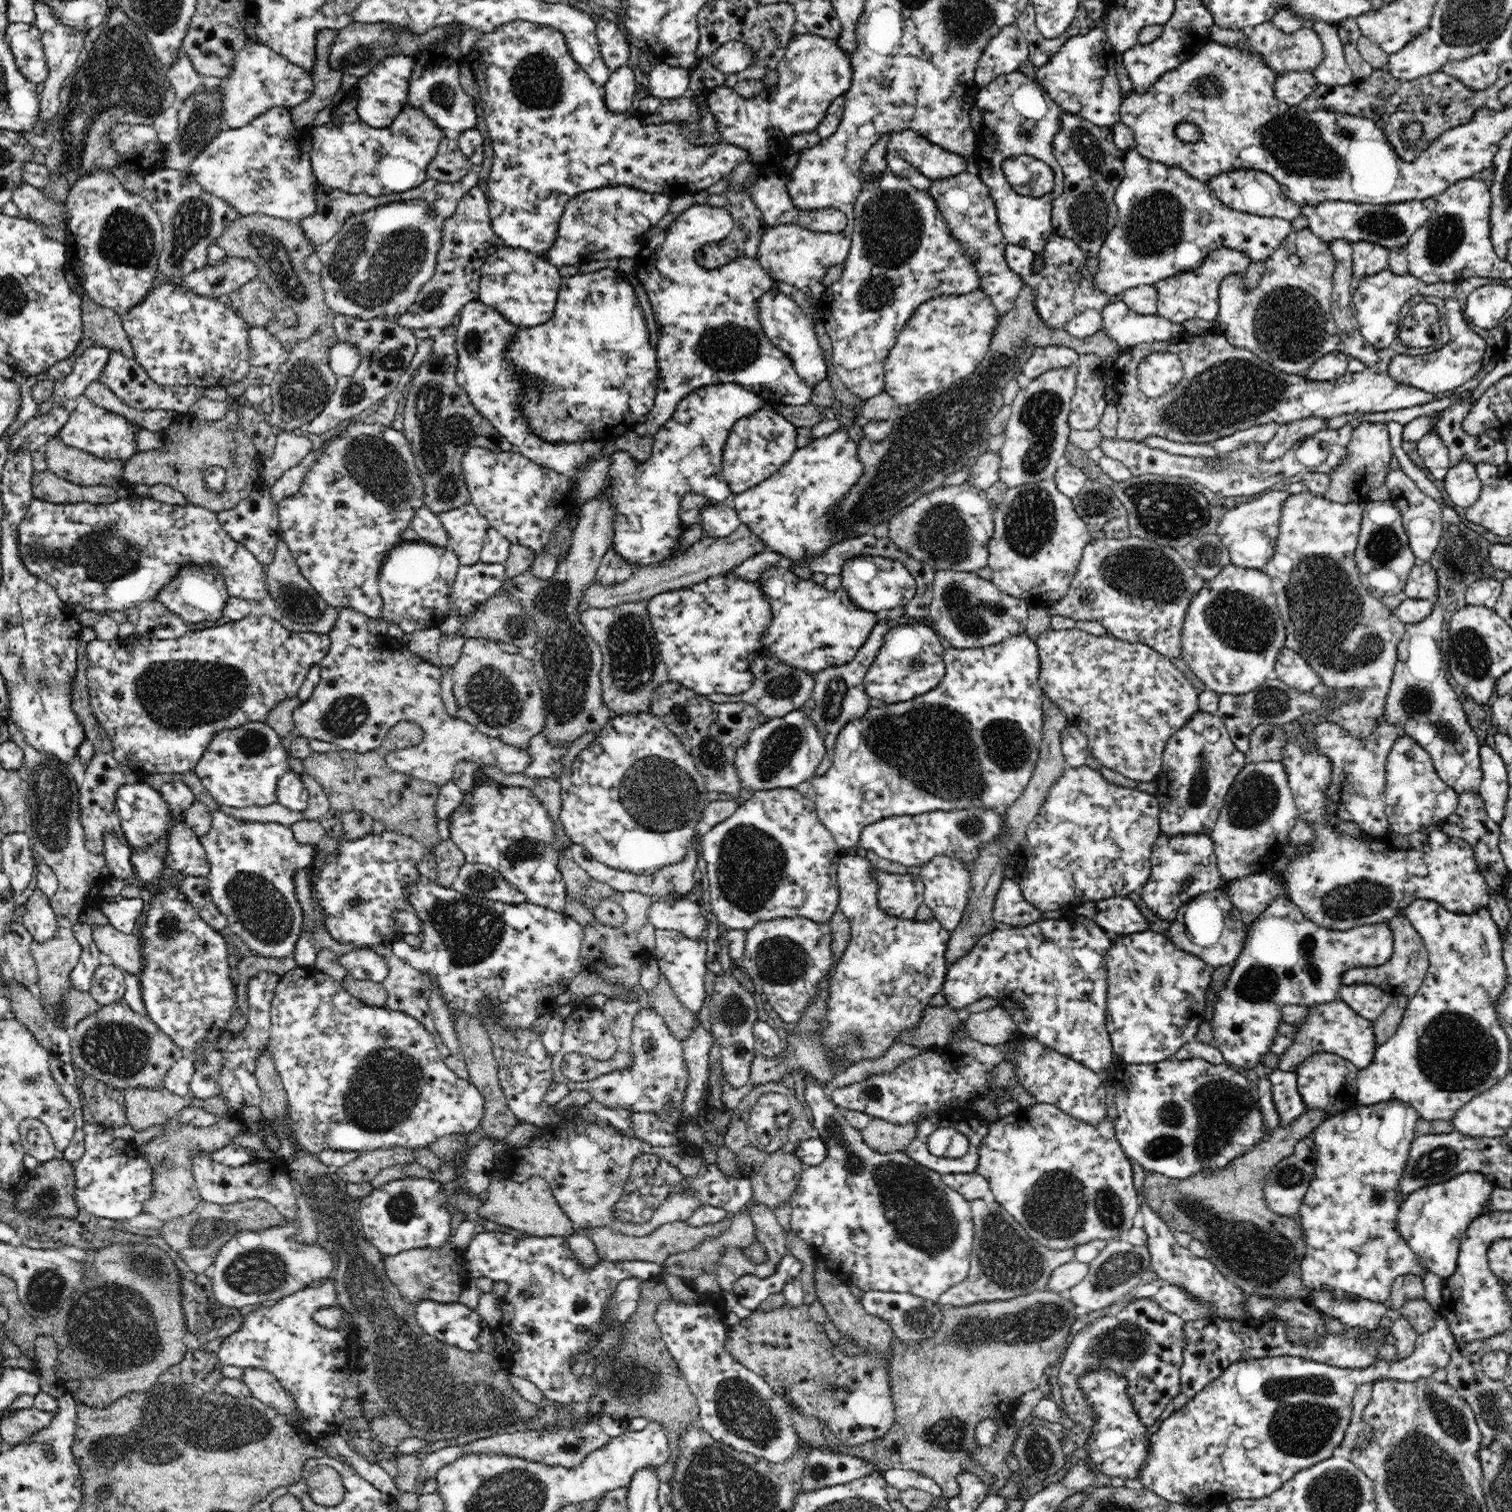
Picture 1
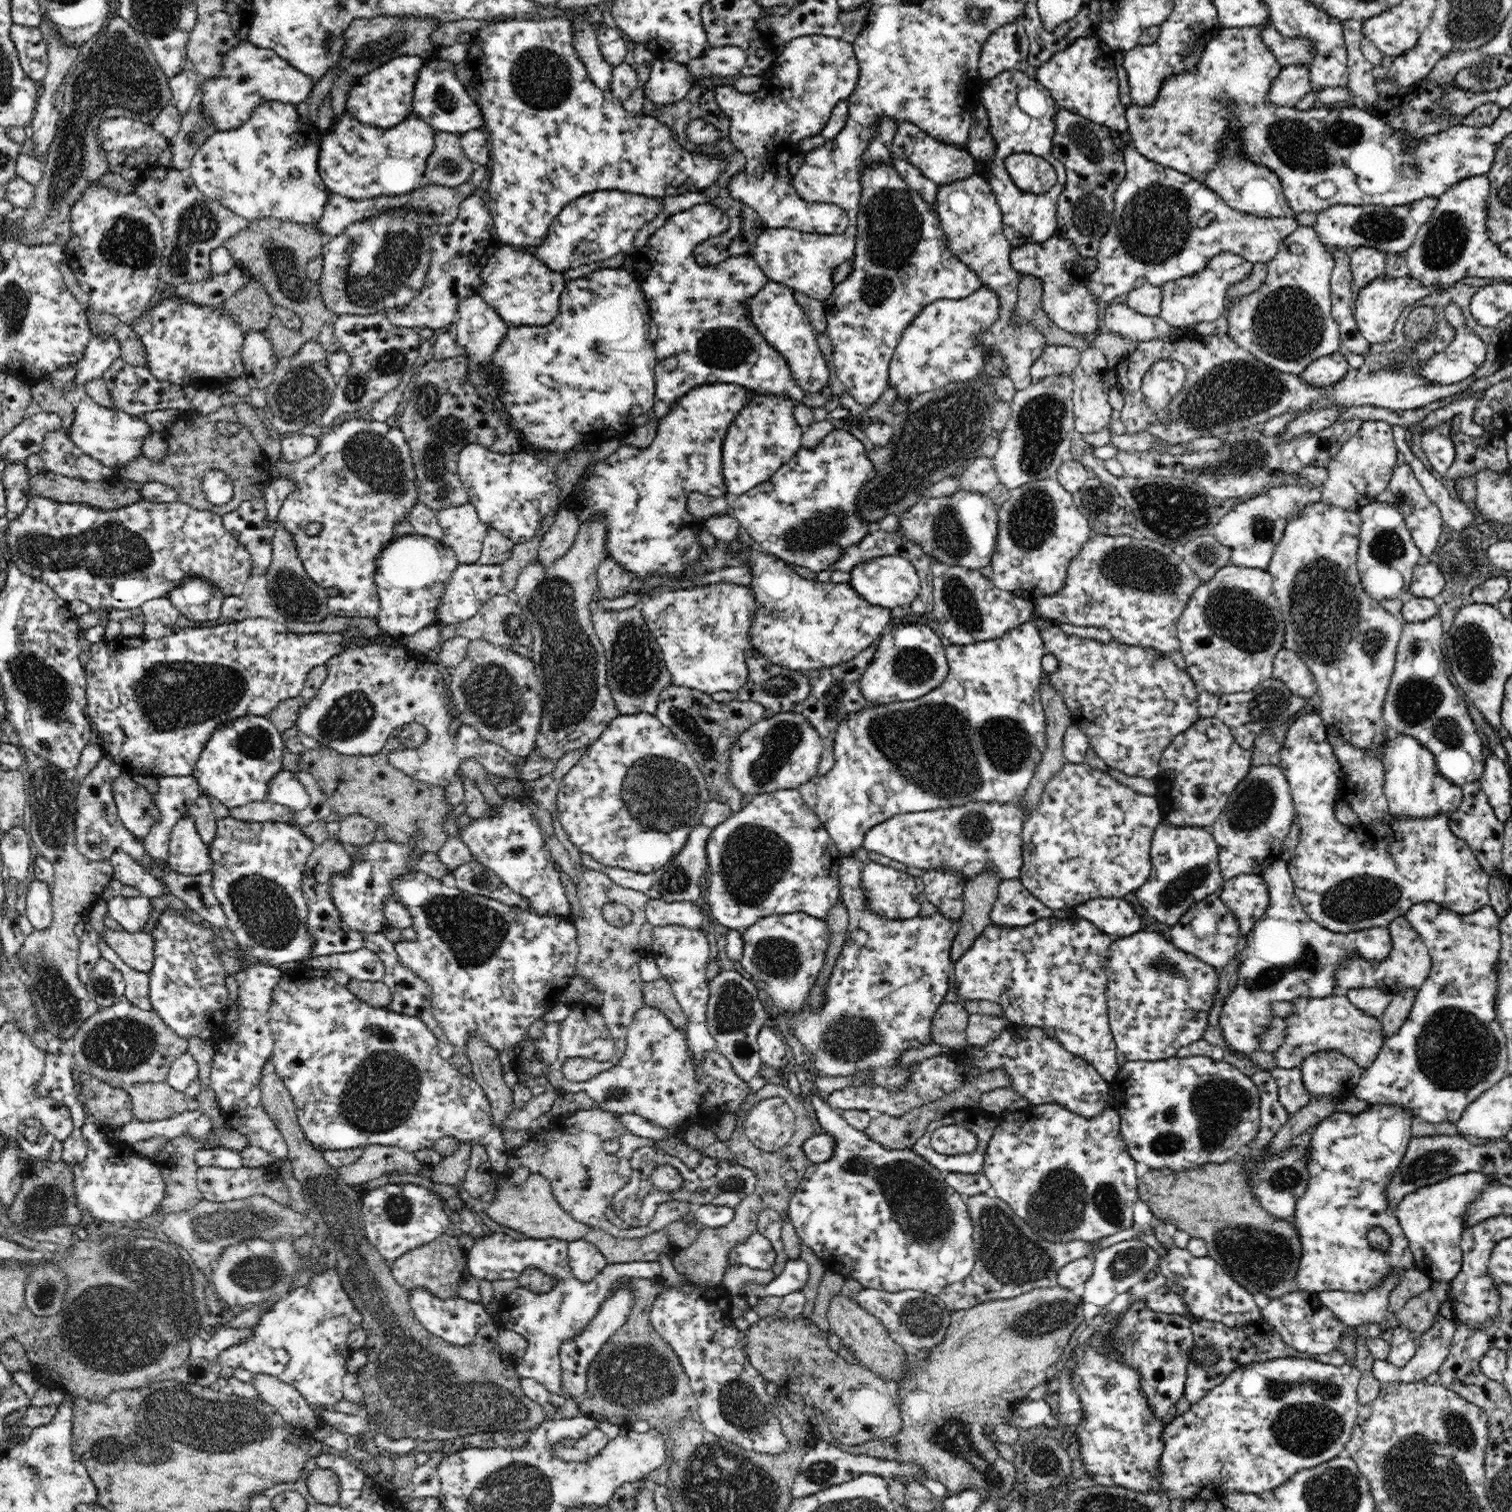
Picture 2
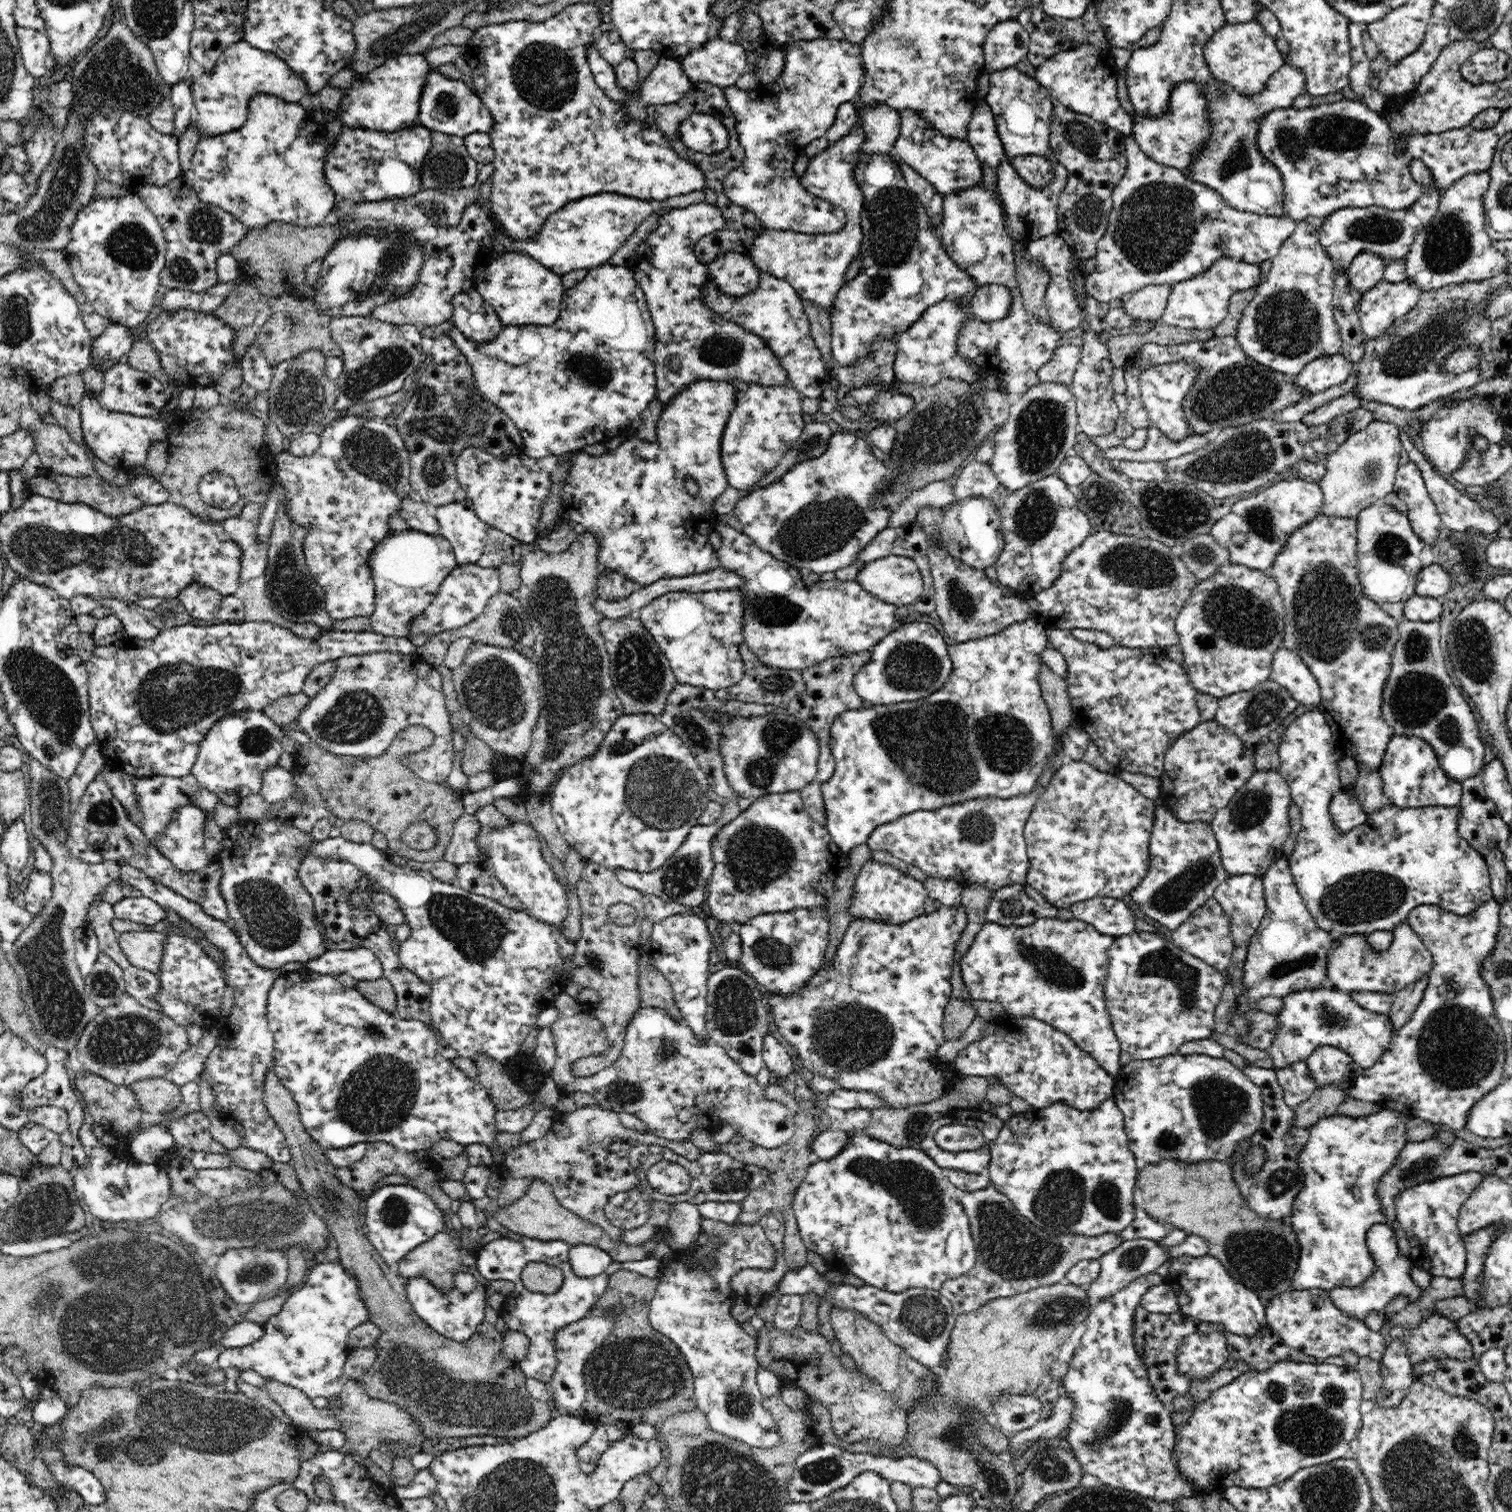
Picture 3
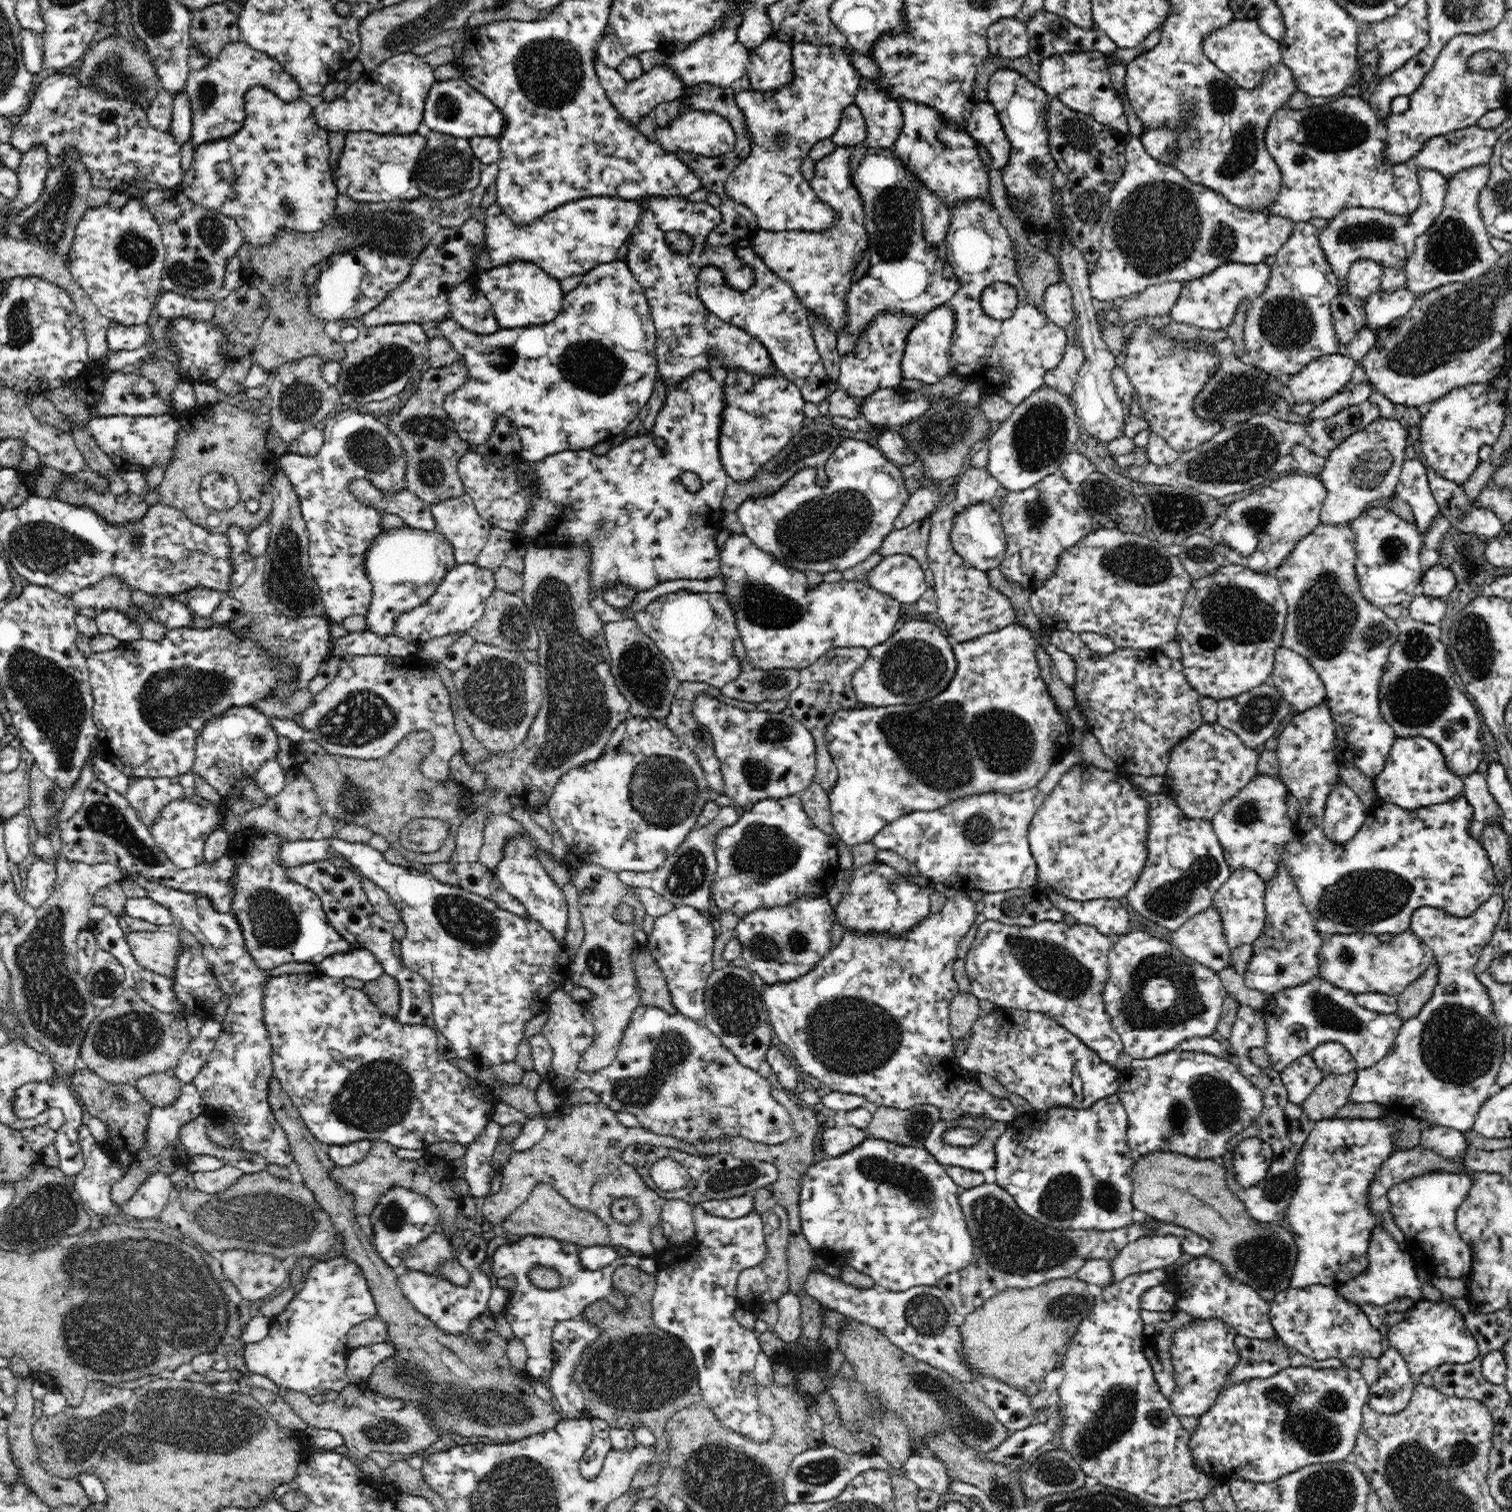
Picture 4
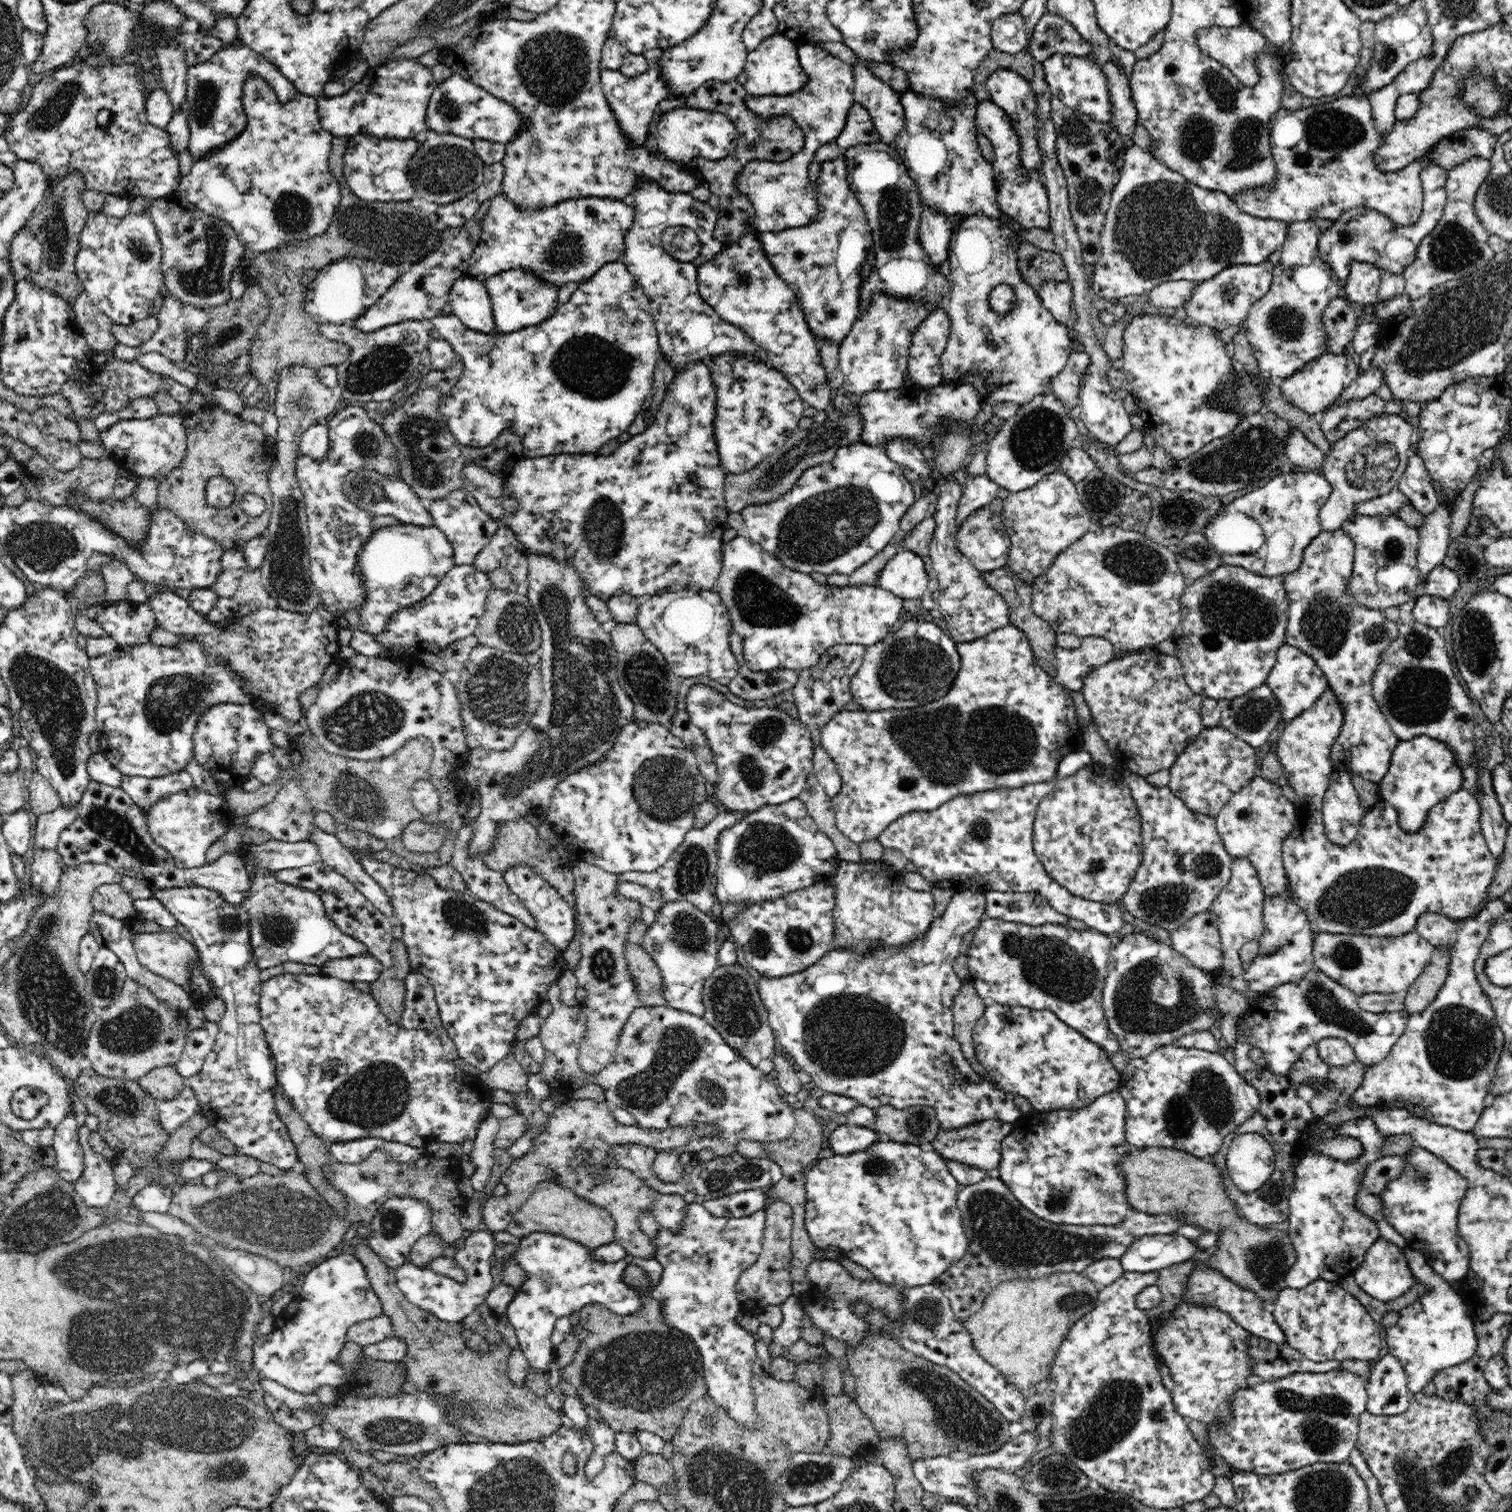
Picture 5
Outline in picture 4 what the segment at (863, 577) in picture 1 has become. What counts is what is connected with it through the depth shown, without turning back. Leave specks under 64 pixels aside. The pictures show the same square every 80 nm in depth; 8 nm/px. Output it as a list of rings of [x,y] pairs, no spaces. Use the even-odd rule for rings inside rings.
[[[907,554],[885,556],[868,572],[866,582],[901,604],[914,604],[928,587],[921,564]]]

